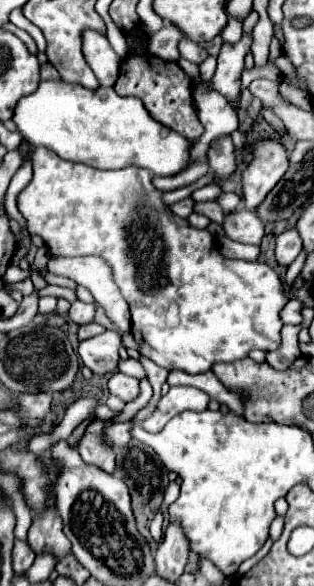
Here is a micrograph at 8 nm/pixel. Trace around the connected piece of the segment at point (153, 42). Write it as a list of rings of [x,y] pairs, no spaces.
[[[165,24],[159,32],[155,32],[149,38],[149,46],[147,52],[153,56],[159,56],[161,60],[179,60],[179,52],[177,52],[177,42],[181,40],[181,32],[177,32],[177,28],[173,28],[171,24]]]

